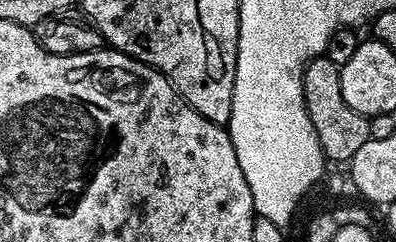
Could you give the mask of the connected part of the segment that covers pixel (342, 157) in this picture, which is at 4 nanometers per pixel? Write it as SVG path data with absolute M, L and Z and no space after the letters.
M325 55L315 57L306 65L302 86L306 96L306 110L312 119L312 127L316 127L322 156L330 163L349 163L352 155L356 155L356 151L360 151L360 147L370 141L370 122L364 115L352 111L348 103L344 103L344 95L340 91L339 65L329 61Z

